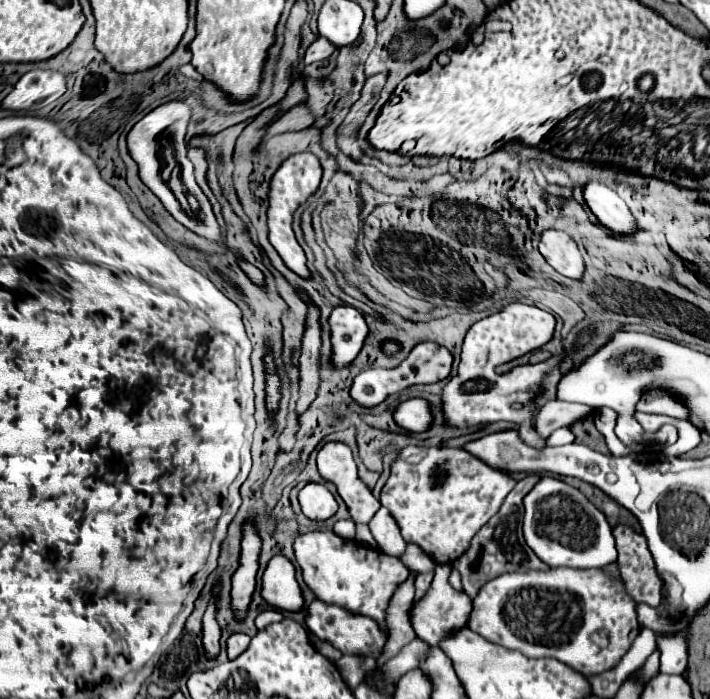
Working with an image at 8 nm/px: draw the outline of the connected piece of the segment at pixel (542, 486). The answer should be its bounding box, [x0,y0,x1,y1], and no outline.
[522,479,616,569]

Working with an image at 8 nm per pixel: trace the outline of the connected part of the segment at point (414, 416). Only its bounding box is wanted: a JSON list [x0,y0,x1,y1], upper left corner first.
[394,399,432,433]

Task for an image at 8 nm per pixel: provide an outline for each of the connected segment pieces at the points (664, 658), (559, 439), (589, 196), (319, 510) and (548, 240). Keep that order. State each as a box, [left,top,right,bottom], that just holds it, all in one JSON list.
[[658,631,688,673],[546,427,576,445],[584,183,638,235],[298,483,338,521],[540,229,584,281]]

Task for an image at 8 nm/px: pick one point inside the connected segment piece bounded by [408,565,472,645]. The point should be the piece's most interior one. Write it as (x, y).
(443, 610)

